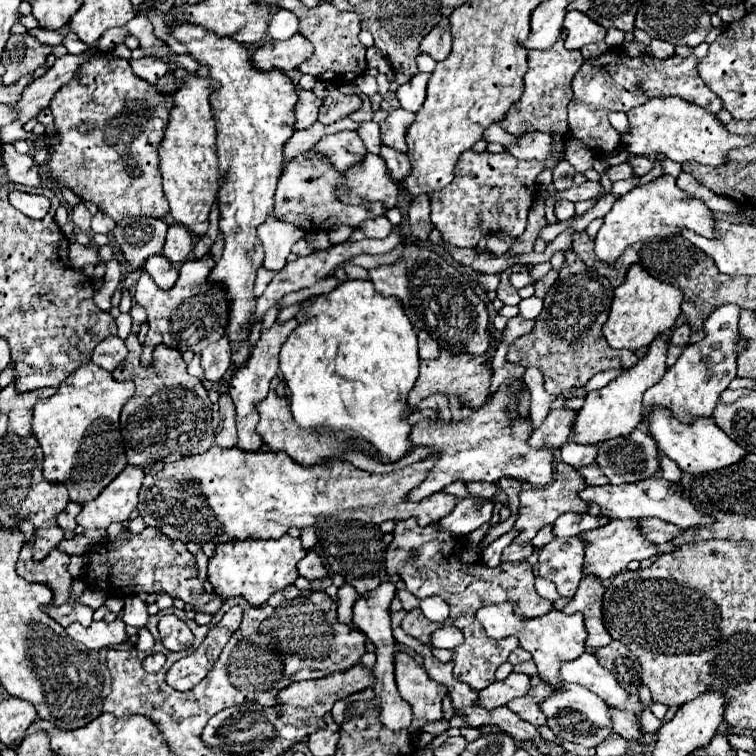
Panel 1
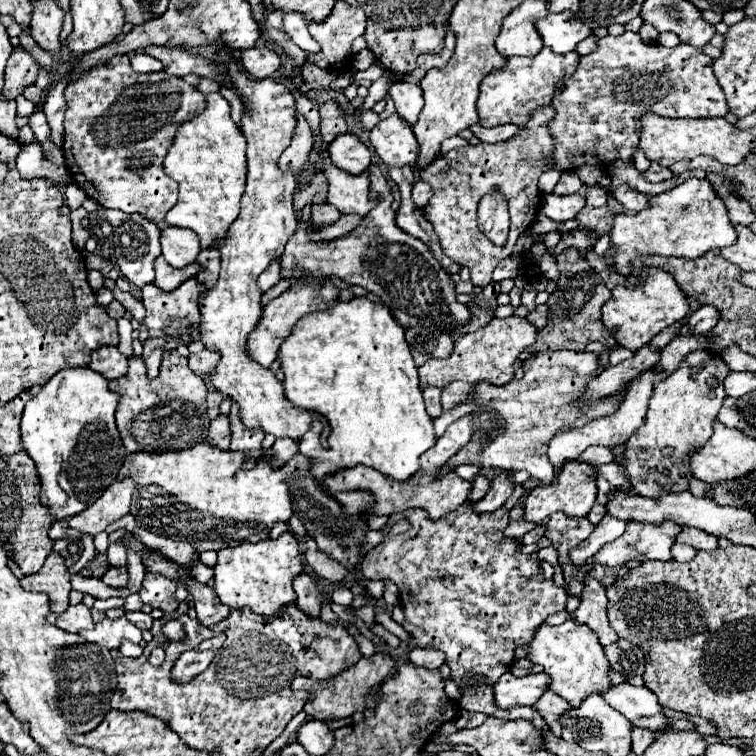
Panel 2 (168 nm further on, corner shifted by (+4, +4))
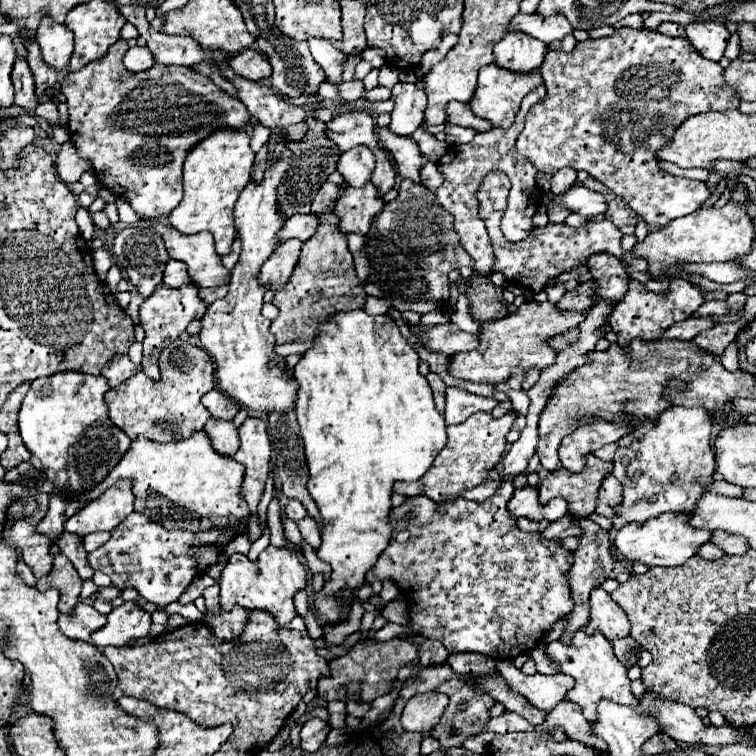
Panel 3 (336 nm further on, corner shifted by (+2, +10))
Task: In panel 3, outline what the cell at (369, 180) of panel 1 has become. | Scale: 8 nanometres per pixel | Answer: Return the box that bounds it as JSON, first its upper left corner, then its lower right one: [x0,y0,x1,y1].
[334,183,384,235]

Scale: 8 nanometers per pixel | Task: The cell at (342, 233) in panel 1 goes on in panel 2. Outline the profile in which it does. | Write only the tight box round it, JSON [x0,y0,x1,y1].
[312,205,340,225]

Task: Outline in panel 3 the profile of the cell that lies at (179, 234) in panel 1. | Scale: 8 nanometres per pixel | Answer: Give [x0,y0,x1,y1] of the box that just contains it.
[162,225,230,287]

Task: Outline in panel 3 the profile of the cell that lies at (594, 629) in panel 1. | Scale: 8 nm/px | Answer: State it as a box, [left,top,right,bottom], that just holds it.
[584,587,630,641]

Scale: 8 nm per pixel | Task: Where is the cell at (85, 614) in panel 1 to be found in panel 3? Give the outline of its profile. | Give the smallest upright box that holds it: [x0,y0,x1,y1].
[58,603,106,641]

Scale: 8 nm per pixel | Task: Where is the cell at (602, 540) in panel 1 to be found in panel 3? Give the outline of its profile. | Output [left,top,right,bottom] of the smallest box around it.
[614,513,710,567]

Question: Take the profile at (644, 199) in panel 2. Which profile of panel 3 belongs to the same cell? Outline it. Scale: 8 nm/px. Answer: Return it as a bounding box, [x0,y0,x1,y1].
[516,27,738,229]

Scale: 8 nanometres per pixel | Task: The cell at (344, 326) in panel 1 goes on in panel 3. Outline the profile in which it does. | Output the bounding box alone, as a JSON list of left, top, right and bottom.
[294,309,446,623]

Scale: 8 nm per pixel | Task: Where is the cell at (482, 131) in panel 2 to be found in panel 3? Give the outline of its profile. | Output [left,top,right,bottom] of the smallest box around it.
[448,101,494,133]

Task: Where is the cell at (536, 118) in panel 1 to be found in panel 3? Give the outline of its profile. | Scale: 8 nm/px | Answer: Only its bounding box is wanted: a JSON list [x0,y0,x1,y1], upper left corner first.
[468,63,544,127]

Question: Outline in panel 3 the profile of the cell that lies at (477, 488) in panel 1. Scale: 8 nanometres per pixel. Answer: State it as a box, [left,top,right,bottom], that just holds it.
[462,469,502,501]

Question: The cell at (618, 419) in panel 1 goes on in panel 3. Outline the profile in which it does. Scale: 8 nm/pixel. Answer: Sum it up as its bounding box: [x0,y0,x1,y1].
[560,419,630,471]

